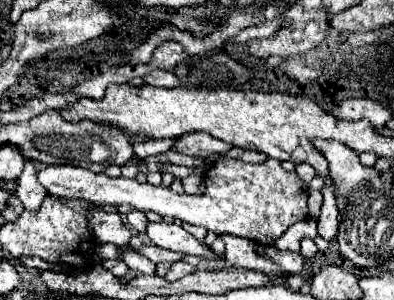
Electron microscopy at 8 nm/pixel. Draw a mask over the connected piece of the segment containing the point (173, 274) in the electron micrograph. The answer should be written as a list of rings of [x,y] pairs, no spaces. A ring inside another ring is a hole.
[[[176,262],[176,264],[172,264],[172,268],[168,270],[168,274],[164,276],[168,282],[176,282],[176,280],[180,280],[182,276],[186,276],[186,274],[190,274],[190,270],[194,272],[194,268],[190,266],[190,264],[184,264],[184,262]]]

